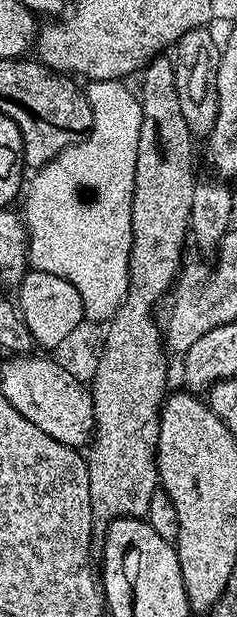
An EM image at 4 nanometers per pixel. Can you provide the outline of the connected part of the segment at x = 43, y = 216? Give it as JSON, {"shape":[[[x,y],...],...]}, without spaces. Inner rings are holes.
{"shape":[[[95,79],[84,88],[85,96],[93,110],[93,127],[88,135],[80,143],[72,143],[65,151],[60,151],[48,165],[40,168],[33,180],[28,180],[27,190],[24,192],[25,211],[23,210],[23,222],[25,233],[29,241],[29,254],[27,263],[32,270],[43,273],[55,273],[55,277],[63,277],[79,289],[79,297],[83,297],[83,309],[86,320],[104,324],[112,319],[113,314],[121,308],[121,303],[129,291],[129,250],[133,241],[131,229],[131,205],[133,203],[133,186],[135,185],[135,157],[139,149],[139,125],[141,124],[141,100],[125,88],[126,84],[119,79]]]}

